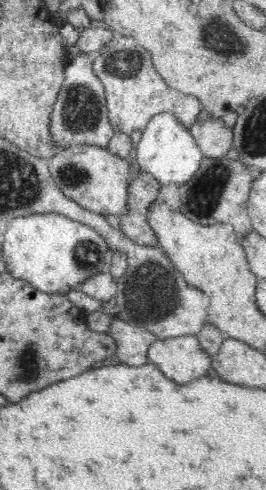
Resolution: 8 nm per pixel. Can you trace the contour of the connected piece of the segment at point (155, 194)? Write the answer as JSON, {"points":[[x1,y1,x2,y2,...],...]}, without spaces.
{"points":[[135,173,127,188,128,212,122,215,120,232,136,244,156,247,156,233,148,222,150,207,159,199,161,183,153,175]]}

